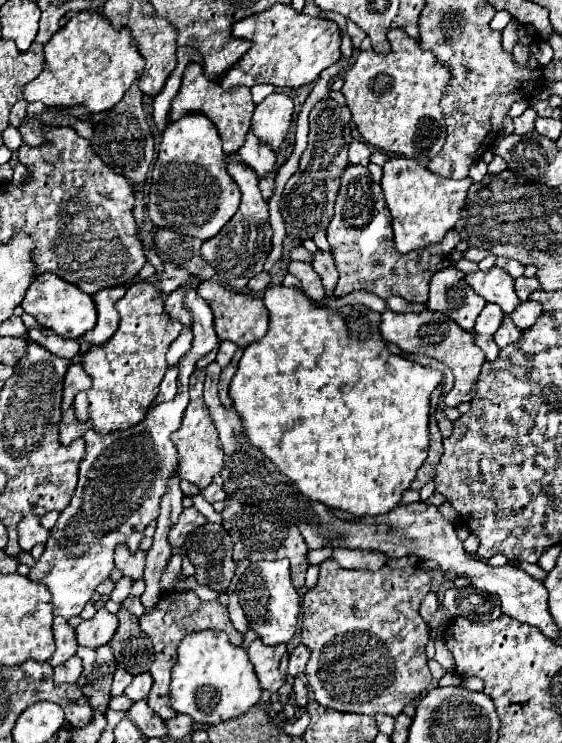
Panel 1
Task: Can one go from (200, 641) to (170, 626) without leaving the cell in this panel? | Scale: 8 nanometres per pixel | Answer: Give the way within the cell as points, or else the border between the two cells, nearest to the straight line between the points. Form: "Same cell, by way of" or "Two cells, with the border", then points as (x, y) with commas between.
Two cells, with the border (171, 671), (175, 664), (178, 644), (185, 635), (199, 632), (200, 630), (212, 629), (225, 632), (228, 635), (229, 641), (234, 646), (240, 646)

